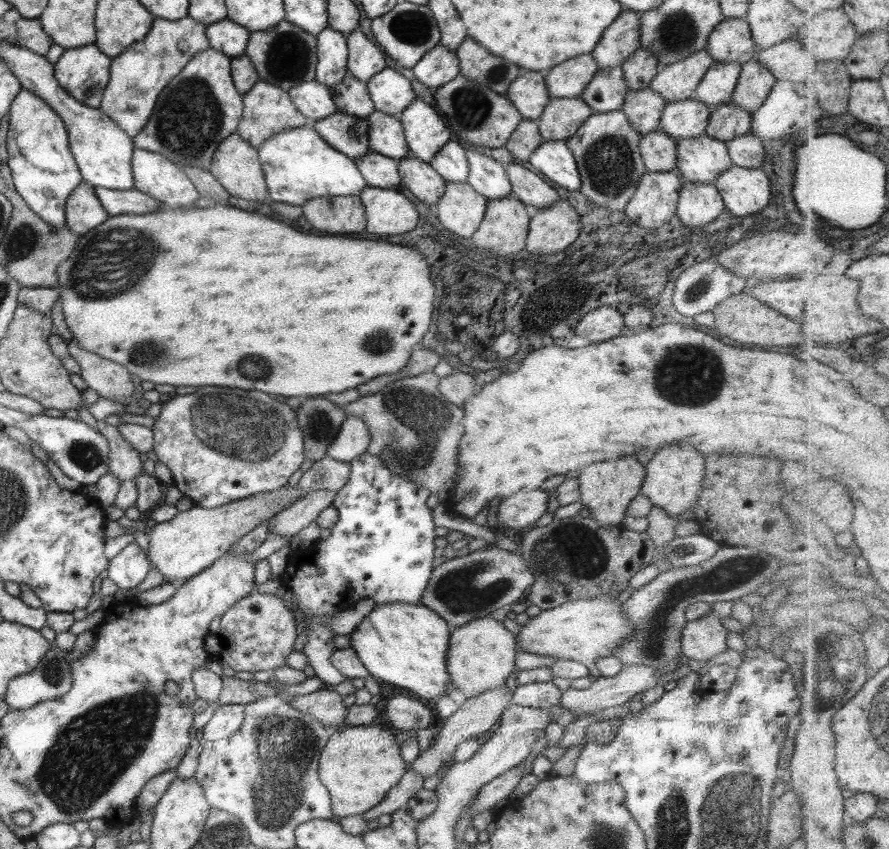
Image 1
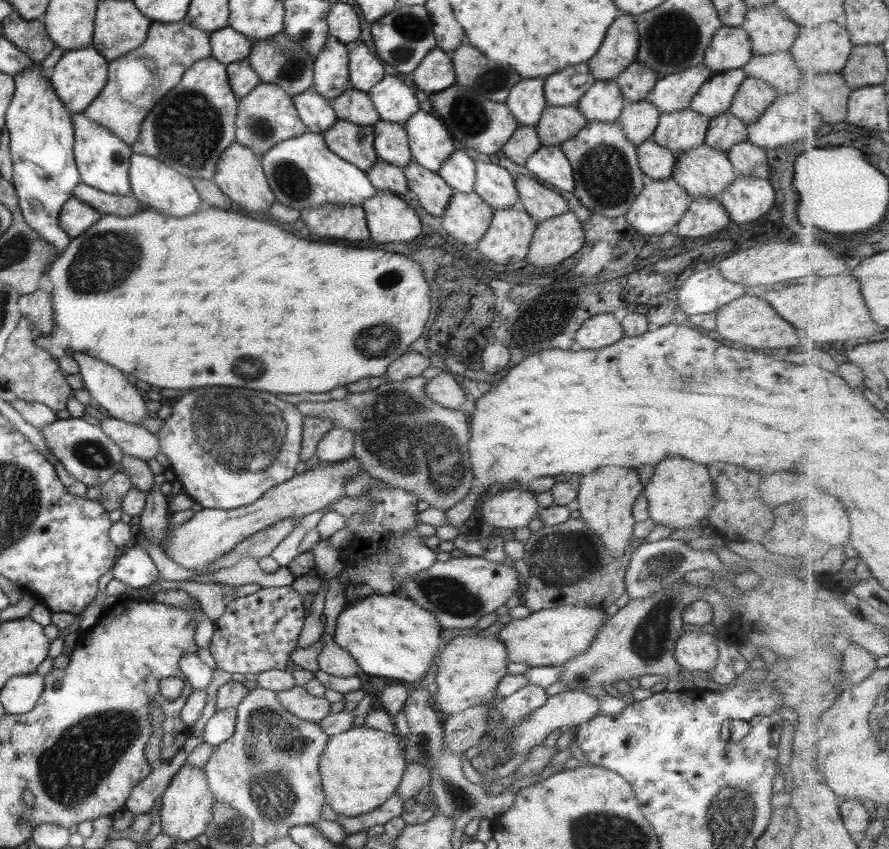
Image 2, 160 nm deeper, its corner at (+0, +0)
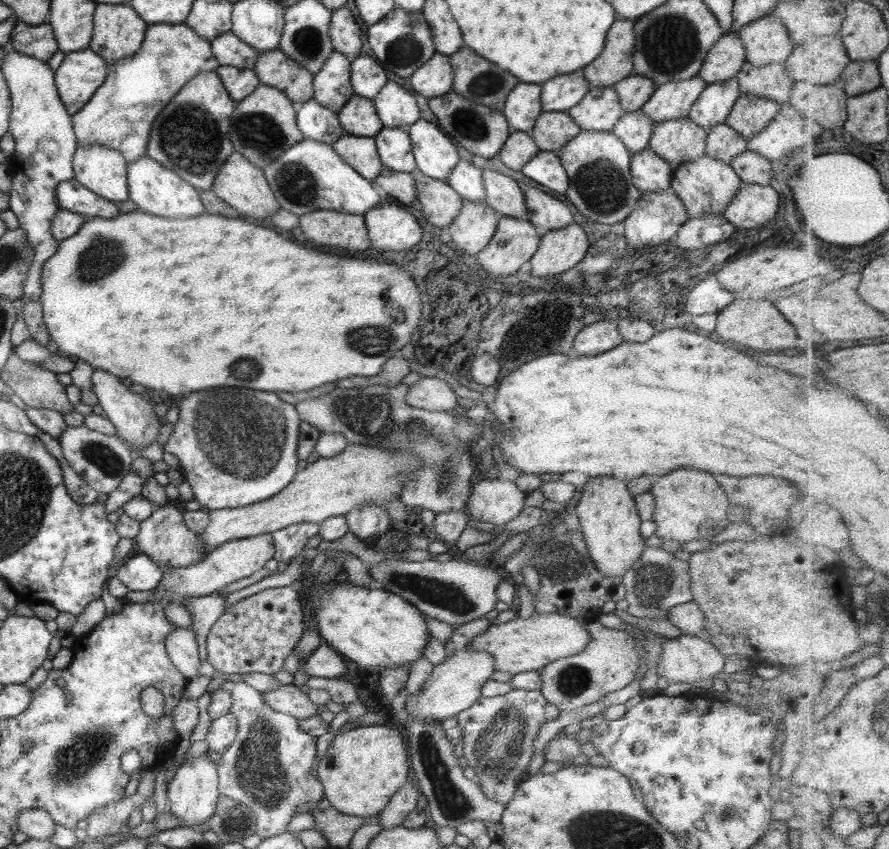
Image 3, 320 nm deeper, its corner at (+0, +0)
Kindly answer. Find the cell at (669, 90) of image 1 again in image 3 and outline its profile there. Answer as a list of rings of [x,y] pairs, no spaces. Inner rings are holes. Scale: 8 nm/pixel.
[[[697,76],[657,85],[640,111],[654,123],[685,119],[705,85],[706,83]]]

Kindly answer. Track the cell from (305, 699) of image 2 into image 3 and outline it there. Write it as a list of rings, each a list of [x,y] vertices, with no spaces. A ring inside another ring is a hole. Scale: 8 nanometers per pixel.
[[[293,684],[279,685],[260,695],[263,704],[271,710],[293,716],[296,719],[312,717],[317,709],[317,706],[313,705],[308,697]]]

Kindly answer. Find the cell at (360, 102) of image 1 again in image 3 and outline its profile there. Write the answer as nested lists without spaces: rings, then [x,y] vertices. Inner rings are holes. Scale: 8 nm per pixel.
[[[354,93],[336,115],[342,130],[353,136],[374,138],[383,127],[372,101]]]

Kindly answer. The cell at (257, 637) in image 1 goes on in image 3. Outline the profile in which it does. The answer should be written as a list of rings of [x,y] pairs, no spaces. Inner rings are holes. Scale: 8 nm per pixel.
[[[296,585],[263,589],[231,605],[212,624],[206,636],[206,661],[215,671],[223,674],[240,675],[260,672],[261,674],[273,675],[281,669],[285,657],[292,653],[295,644],[303,634],[304,627],[305,620],[299,607]]]

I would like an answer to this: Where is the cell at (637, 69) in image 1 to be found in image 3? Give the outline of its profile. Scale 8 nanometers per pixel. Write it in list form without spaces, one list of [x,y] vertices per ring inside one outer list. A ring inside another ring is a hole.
[[[631,74],[612,87],[624,112],[635,112],[649,100],[656,86],[647,77]]]

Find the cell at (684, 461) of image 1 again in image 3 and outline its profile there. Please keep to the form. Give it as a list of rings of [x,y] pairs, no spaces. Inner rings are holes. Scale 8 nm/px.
[[[691,466],[676,468],[665,476],[655,478],[649,492],[654,499],[654,511],[650,518],[656,526],[653,534],[662,540],[683,543],[704,539],[729,525],[726,519],[728,500],[713,476],[707,472]]]

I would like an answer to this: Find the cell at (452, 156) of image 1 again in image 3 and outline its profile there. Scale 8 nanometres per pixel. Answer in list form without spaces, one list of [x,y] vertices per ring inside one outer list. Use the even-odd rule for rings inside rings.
[[[460,160],[451,169],[446,183],[462,198],[473,203],[483,201],[482,170],[467,161]]]

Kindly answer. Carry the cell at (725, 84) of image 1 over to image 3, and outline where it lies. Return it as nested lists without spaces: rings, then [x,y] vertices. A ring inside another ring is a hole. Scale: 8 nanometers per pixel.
[[[736,76],[723,82],[706,84],[689,109],[687,118],[703,129],[721,124],[739,95]]]

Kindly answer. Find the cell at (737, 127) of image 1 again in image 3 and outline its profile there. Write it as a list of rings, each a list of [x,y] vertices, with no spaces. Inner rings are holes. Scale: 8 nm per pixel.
[[[724,122],[705,129],[704,155],[730,164],[730,160],[746,151],[746,140]]]

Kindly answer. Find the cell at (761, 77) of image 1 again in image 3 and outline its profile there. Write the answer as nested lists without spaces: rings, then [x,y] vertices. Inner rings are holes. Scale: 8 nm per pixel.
[[[741,93],[725,117],[724,123],[747,141],[771,122],[780,107],[774,100]]]

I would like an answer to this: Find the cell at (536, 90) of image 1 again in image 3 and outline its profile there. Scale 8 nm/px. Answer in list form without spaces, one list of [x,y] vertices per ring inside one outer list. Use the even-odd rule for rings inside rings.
[[[517,84],[507,93],[501,113],[511,130],[529,133],[542,112],[540,90],[537,84]]]

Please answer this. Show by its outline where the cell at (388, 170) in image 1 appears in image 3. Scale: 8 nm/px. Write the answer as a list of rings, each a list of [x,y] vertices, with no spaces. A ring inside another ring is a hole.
[[[384,170],[375,177],[374,182],[384,190],[385,197],[391,196],[404,208],[408,208],[416,199],[416,186],[407,172]]]

